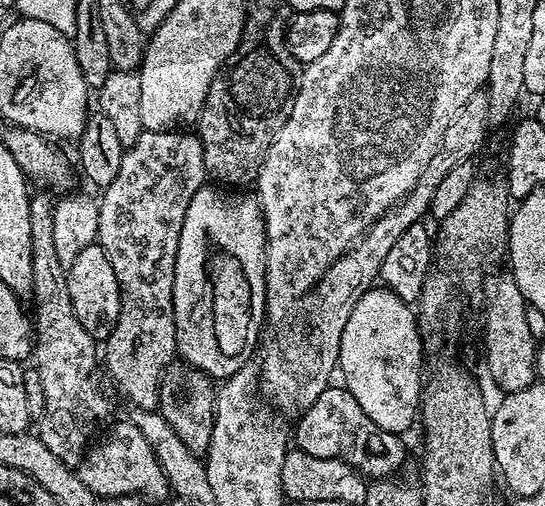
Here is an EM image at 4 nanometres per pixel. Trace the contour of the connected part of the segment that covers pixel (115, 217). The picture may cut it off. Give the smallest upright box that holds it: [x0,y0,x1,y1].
[98,129,208,410]

